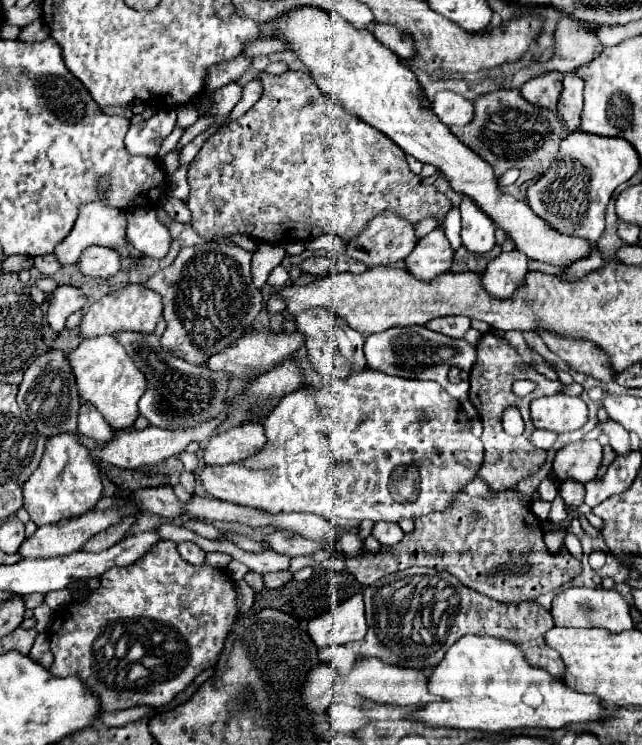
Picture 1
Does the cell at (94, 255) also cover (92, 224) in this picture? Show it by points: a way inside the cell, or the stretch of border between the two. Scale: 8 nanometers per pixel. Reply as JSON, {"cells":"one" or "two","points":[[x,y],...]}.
{"cells":"two","points":[[76,265],[85,248],[94,245],[114,248],[119,251],[122,257]]}

